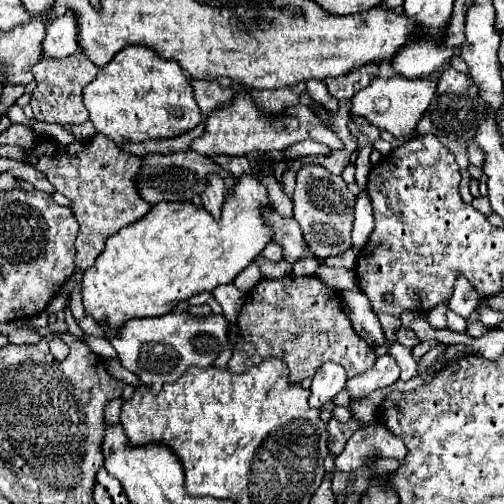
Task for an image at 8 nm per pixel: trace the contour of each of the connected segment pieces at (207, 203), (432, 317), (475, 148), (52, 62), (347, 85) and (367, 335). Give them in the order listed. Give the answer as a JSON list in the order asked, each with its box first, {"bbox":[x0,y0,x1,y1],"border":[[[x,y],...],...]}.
[{"bbox":[202,174,226,216],"border":[[[208,174],[208,176],[206,176],[206,188],[204,188],[204,192],[202,192],[204,208],[206,208],[212,216],[220,216],[224,198],[226,198],[224,178],[218,176],[218,174]]]},{"bbox":[428,302,448,330],"border":[[[442,302],[442,304],[438,304],[438,306],[428,314],[428,322],[430,322],[434,328],[440,328],[440,330],[446,328],[446,308],[448,308],[448,302]]]},{"bbox":[468,142,484,168],"border":[[[472,142],[470,146],[468,146],[468,158],[470,158],[470,164],[474,164],[474,166],[478,166],[478,168],[482,168],[484,164],[484,150],[476,144],[476,142]]]},{"bbox":[32,50,98,124],"border":[[[82,50],[74,52],[66,58],[42,58],[34,68],[36,88],[32,92],[32,112],[40,122],[56,122],[56,124],[84,124],[88,120],[88,110],[82,104],[82,88],[90,84],[98,74],[98,68],[84,56]]]},{"bbox":[326,64,378,100],"border":[[[366,64],[364,68],[358,68],[350,74],[344,74],[338,78],[328,78],[326,80],[328,92],[336,100],[350,100],[358,90],[362,90],[364,86],[368,86],[374,80],[376,72],[378,72],[378,64]]]},{"bbox":[338,290,386,346],"border":[[[342,290],[338,294],[344,300],[344,312],[348,312],[348,318],[352,320],[352,326],[356,328],[356,332],[360,336],[364,336],[366,342],[376,346],[376,340],[386,340],[376,314],[372,312],[370,302],[362,292]]]}]

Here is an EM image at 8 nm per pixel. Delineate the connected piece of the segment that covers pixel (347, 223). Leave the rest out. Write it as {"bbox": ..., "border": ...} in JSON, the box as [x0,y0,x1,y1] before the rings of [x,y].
{"bbox":[294,164,356,258],"border":[[[308,164],[298,172],[298,184],[294,190],[294,218],[298,220],[304,240],[318,258],[338,256],[352,246],[352,222],[354,222],[356,198],[348,190],[342,176],[330,174],[326,168]]]}

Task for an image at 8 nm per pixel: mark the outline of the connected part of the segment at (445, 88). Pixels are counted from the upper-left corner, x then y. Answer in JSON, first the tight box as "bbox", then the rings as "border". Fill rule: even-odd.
{"bbox":[414,66,486,142],"border":[[[448,66],[440,80],[438,80],[438,90],[436,96],[432,98],[430,106],[426,108],[426,112],[422,114],[420,122],[416,124],[414,134],[416,136],[426,136],[426,134],[434,134],[434,136],[444,136],[450,140],[460,140],[460,142],[472,142],[480,122],[486,118],[486,102],[480,98],[480,90],[478,86],[470,80],[468,74],[456,72],[452,66]]]}

